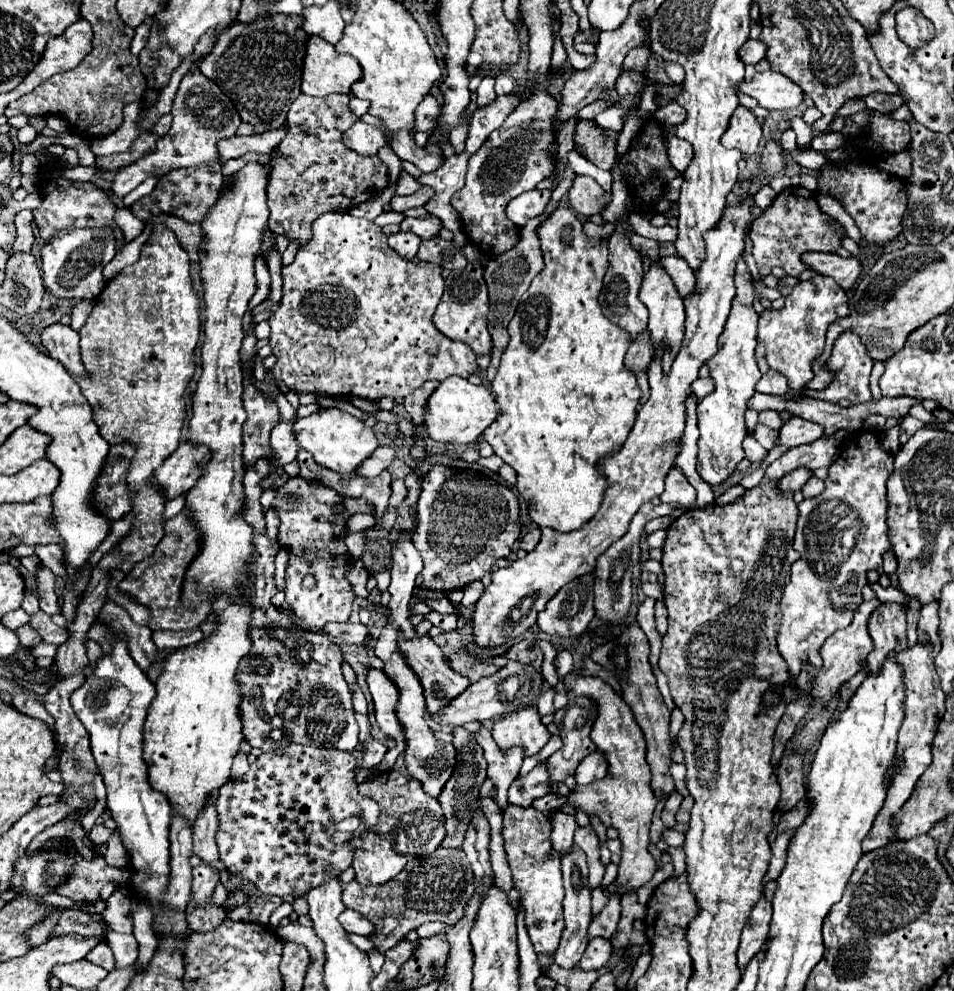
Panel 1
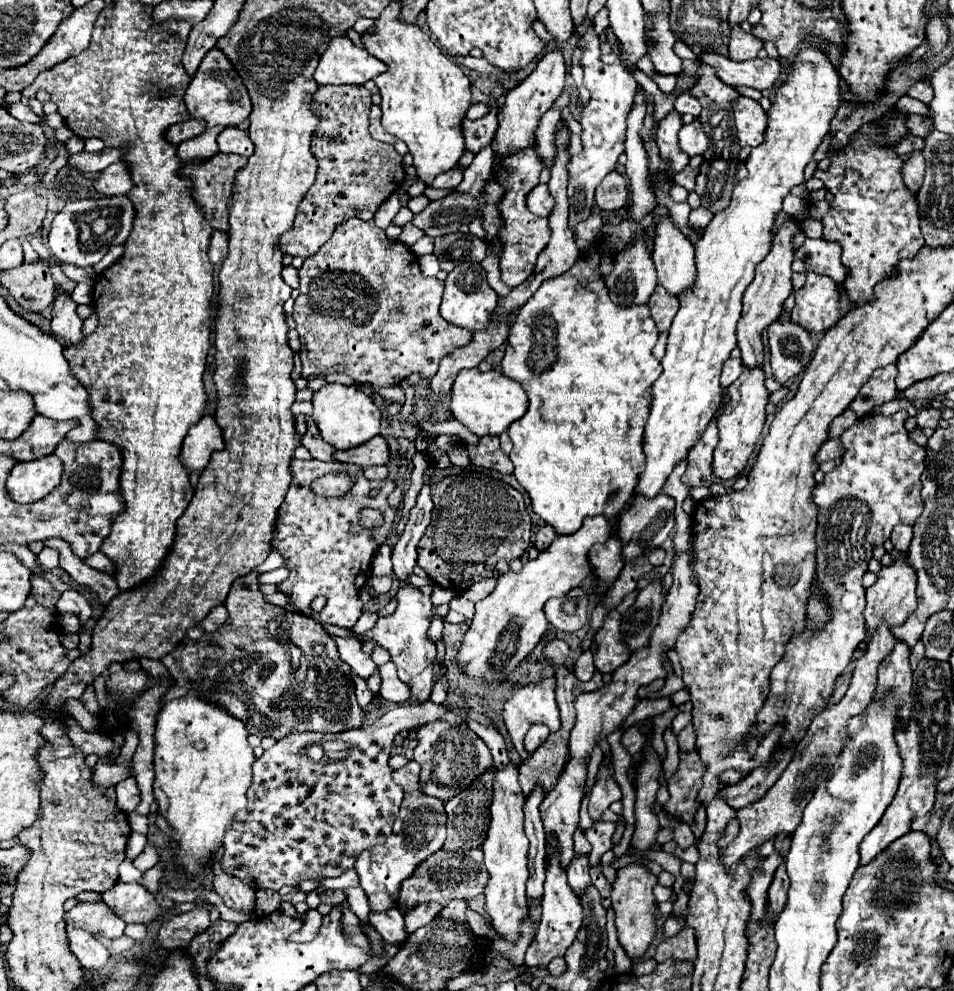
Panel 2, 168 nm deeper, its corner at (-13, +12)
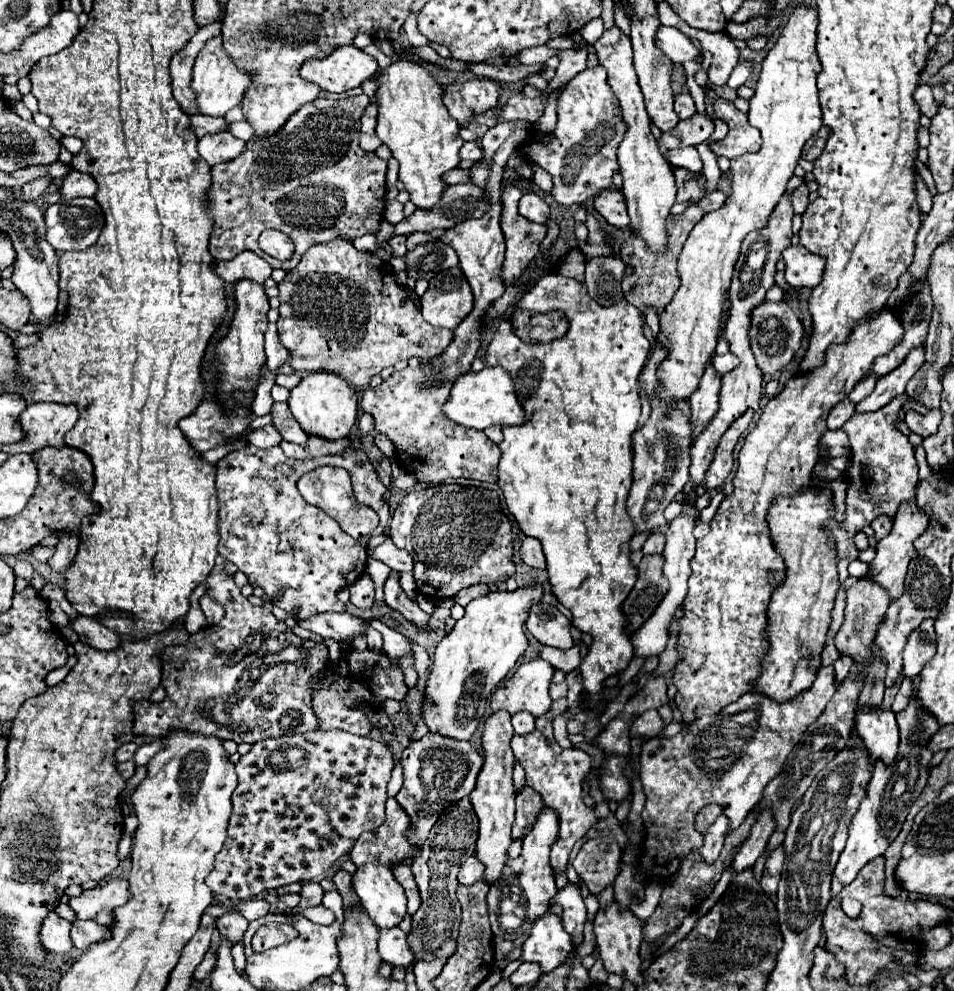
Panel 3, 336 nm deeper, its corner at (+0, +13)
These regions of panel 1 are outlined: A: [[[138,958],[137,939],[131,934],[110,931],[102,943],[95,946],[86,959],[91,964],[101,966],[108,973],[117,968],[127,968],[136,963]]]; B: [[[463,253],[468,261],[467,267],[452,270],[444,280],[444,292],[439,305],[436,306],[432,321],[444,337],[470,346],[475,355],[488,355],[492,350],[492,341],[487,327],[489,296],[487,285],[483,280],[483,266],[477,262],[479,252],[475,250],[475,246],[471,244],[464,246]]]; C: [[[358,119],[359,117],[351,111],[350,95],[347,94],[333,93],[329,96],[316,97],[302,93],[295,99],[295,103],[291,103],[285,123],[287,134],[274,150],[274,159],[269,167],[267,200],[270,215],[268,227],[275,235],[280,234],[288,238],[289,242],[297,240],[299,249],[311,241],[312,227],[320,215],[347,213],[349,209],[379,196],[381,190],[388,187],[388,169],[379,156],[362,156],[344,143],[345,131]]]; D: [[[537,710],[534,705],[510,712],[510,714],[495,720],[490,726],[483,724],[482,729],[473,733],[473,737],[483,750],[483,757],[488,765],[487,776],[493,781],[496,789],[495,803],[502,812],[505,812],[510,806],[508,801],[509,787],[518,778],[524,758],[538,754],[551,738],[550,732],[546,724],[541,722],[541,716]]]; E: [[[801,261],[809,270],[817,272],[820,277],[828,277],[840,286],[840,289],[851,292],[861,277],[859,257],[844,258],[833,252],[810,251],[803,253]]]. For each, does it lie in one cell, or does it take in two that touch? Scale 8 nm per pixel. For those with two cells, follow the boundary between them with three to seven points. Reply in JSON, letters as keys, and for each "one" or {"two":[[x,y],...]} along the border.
{"A":{"two":[[103,939],[112,951],[116,966]]},"B":"one","C":"one","D":{"two":[[490,725],[492,738],[500,747],[506,749],[514,745],[520,745],[526,755]]},"E":"one"}

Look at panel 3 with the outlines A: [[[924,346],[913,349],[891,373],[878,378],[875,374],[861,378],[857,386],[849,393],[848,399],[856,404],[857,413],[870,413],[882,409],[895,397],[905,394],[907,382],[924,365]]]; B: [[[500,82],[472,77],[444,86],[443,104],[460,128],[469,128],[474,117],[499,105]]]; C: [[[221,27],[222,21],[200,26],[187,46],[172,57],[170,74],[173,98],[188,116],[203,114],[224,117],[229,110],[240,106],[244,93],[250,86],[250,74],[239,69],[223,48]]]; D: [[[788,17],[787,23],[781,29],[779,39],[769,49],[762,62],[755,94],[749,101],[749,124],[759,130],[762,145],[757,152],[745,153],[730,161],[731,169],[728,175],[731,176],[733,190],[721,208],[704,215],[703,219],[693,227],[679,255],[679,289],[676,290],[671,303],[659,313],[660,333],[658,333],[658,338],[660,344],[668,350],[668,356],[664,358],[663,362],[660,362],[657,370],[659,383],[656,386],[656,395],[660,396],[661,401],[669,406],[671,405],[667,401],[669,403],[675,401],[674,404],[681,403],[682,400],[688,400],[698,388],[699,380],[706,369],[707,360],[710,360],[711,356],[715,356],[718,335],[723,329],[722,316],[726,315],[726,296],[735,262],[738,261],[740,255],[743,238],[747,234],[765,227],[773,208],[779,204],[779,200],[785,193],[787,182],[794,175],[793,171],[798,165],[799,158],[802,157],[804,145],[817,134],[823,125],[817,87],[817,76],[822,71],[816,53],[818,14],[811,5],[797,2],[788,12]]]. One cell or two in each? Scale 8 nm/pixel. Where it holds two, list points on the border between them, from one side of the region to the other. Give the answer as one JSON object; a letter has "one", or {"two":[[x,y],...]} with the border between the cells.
{"A":{"two":[[878,378],[873,390],[856,404]]},"B":"one","C":{"two":[[220,34],[212,36],[193,61],[190,87],[195,93],[195,105],[200,113]]},"D":"one"}

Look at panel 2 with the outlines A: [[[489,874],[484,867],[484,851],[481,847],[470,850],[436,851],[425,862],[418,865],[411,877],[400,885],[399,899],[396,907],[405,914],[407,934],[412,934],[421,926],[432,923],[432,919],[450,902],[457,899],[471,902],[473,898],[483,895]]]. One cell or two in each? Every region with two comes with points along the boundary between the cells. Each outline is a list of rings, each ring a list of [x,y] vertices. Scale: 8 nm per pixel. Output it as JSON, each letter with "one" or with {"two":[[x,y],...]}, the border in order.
{"A":{"two":[[442,906],[437,902],[420,902],[405,915]]}}

